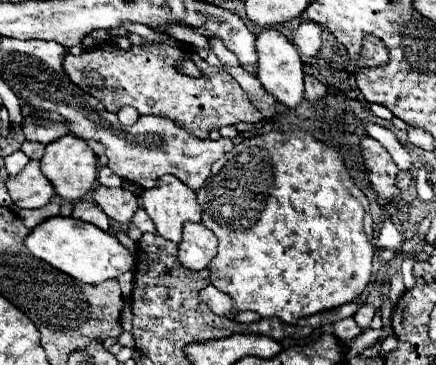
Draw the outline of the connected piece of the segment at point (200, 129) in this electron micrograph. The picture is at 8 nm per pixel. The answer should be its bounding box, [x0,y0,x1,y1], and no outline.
[64,43,262,139]

